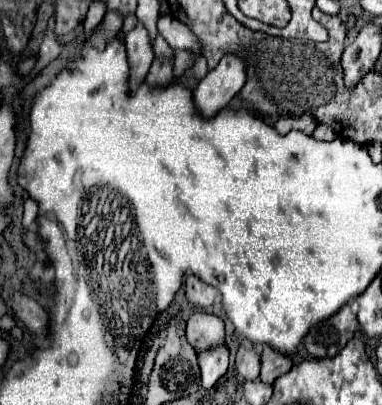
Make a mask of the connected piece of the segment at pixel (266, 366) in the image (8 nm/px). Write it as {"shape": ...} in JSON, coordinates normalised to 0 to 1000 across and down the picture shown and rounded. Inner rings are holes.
{"shape":[[[688,852],[683,926],[678,926],[678,936],[688,936],[688,946],[715,946],[725,931],[746,926],[762,906],[767,906],[762,881],[751,881],[746,872],[730,872],[720,862],[709,862],[704,852]]]}

